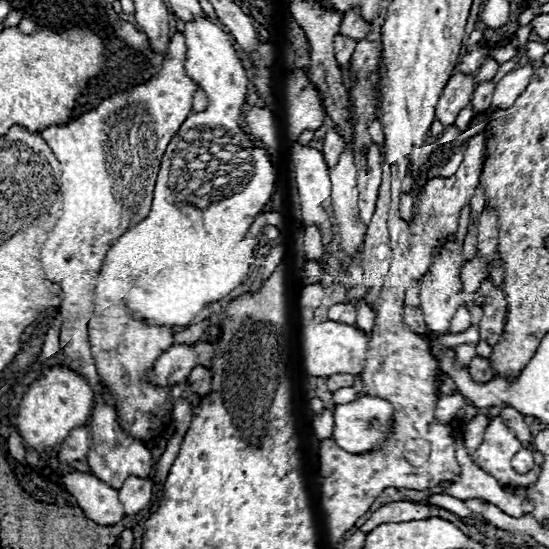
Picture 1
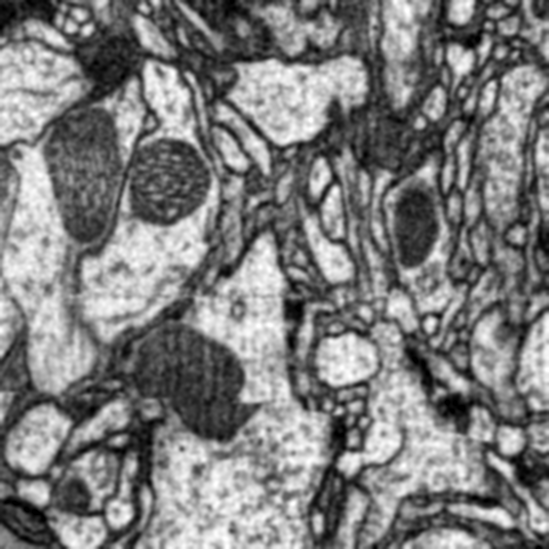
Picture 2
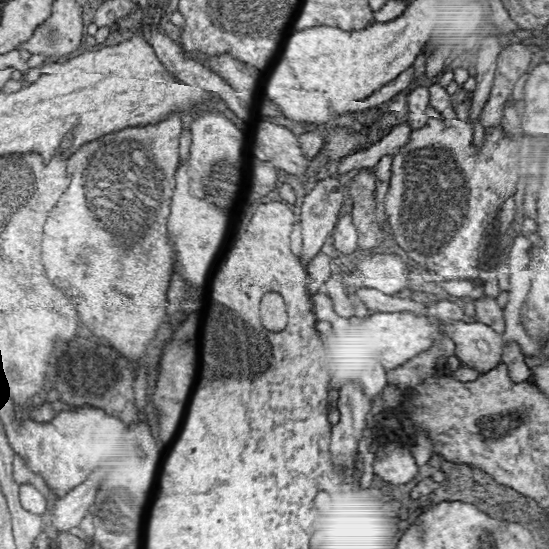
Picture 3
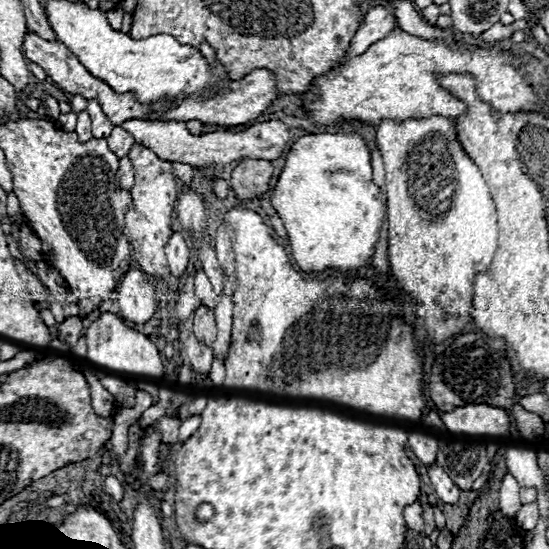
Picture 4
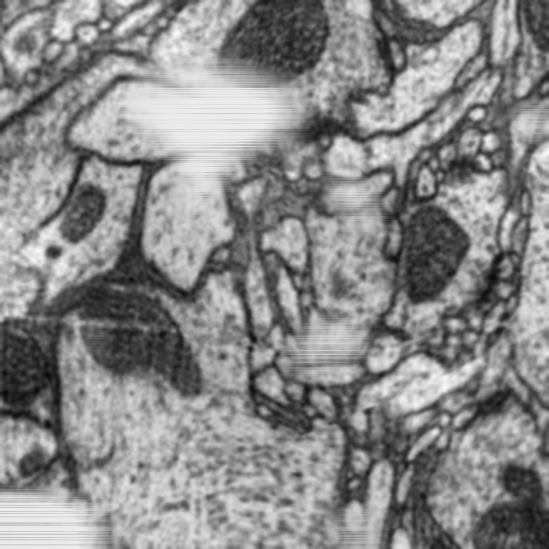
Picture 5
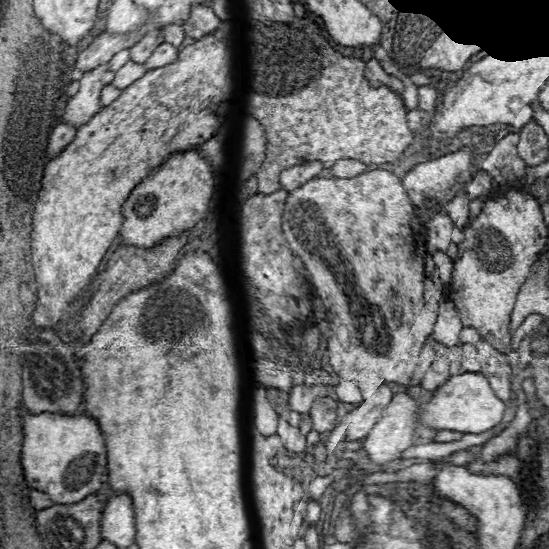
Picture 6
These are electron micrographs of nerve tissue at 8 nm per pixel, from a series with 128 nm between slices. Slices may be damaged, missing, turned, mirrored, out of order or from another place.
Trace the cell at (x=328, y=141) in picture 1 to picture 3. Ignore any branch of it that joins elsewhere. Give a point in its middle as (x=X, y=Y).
(x=319, y=213)

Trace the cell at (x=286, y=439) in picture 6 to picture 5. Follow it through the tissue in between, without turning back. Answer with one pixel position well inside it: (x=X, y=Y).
(x=296, y=392)

